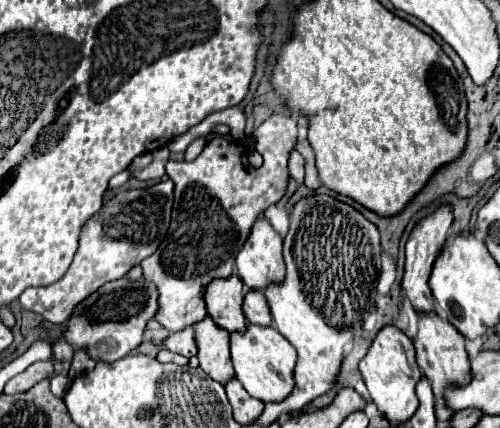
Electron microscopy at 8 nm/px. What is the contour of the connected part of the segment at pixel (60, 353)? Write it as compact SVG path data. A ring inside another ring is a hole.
M56 340L54 342L54 360L58 360L58 362L70 362L72 356L74 356L74 352L72 352L72 348L64 340Z

